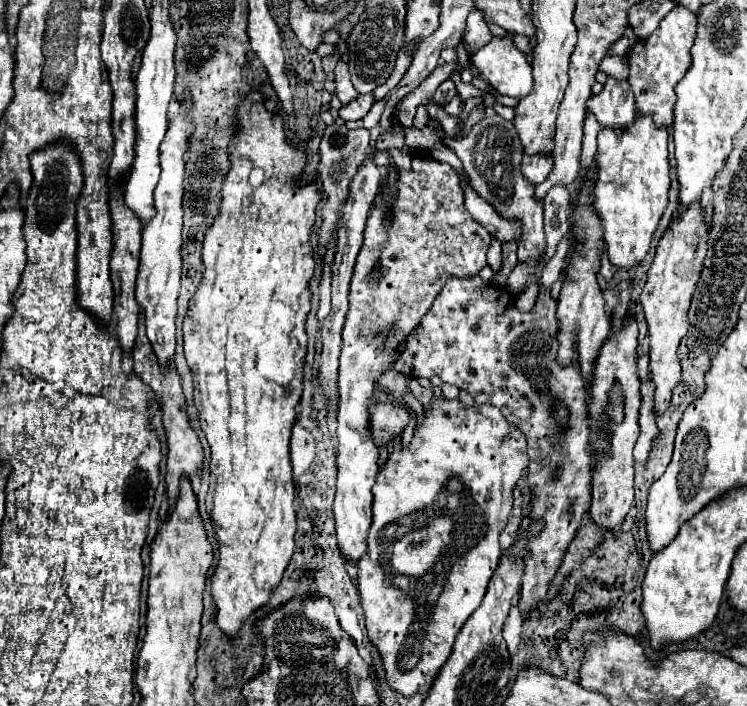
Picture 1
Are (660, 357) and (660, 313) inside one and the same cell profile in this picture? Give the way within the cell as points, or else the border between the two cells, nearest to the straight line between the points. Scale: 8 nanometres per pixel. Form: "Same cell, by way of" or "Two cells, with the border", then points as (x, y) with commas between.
Same cell, by way of (659, 348)

